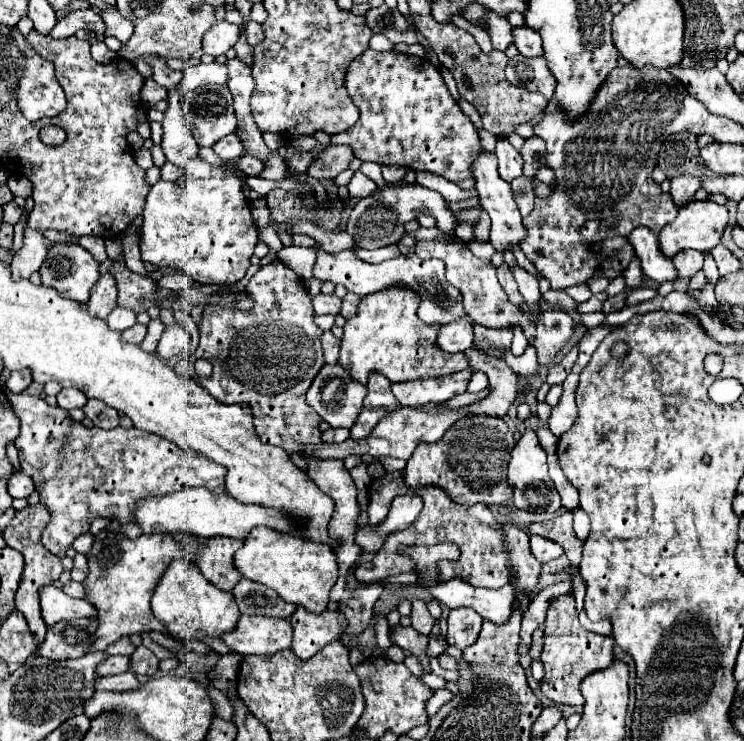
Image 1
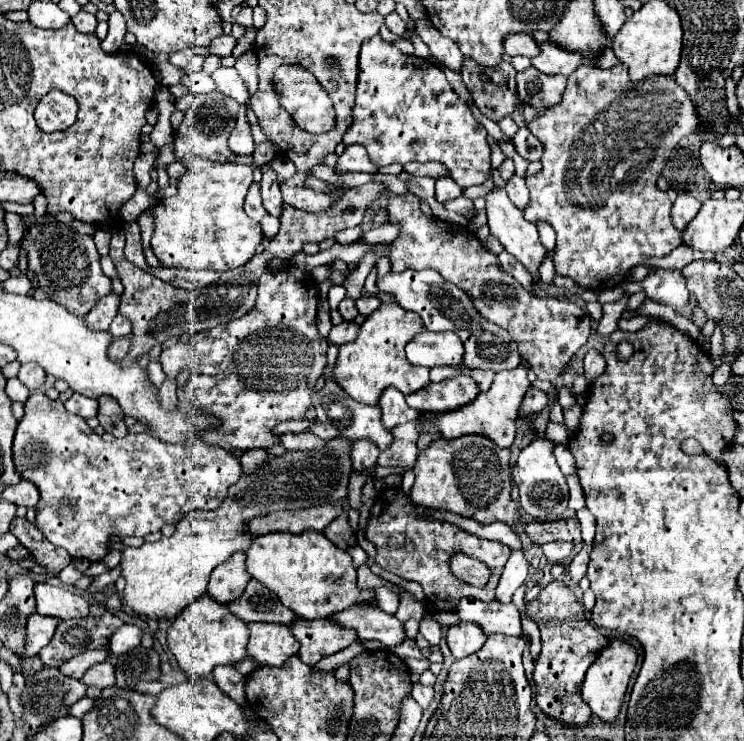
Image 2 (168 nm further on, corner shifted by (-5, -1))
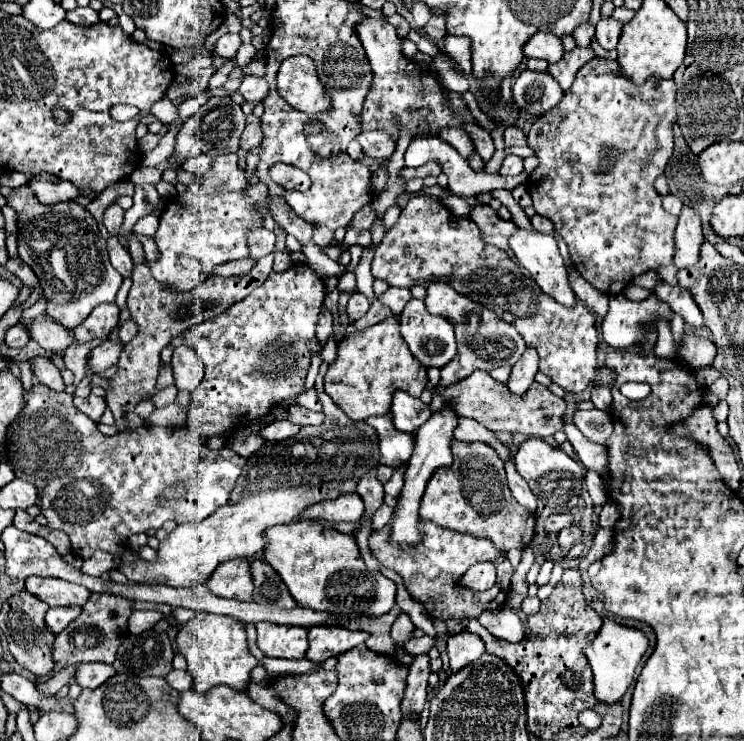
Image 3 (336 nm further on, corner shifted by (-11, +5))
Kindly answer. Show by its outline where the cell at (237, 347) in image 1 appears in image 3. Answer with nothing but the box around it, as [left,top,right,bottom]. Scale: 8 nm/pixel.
[183,264,323,436]

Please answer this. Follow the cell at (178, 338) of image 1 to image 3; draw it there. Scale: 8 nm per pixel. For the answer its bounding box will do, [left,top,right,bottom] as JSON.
[171,344,203,392]

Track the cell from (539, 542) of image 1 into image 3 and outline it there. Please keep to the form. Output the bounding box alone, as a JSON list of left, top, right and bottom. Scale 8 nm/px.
[557,526,583,548]

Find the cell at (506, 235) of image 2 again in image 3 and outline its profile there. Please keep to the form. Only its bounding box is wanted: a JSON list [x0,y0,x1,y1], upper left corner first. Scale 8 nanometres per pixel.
[509,230,577,304]

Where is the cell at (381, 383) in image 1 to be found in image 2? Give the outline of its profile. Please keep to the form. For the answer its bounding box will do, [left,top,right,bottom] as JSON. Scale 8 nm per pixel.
[379,388,417,430]

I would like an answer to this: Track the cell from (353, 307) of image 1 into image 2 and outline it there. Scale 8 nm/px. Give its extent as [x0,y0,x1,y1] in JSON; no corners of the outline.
[355,296,381,316]

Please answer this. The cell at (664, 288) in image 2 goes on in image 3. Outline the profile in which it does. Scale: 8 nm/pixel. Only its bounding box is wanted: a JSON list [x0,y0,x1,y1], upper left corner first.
[655,282,705,328]

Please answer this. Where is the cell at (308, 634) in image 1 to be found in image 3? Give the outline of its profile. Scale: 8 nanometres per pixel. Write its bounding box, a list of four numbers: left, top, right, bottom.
[305,626,369,664]

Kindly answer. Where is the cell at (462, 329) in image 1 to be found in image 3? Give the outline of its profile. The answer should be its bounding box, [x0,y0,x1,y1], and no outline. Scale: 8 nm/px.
[399,298,457,368]

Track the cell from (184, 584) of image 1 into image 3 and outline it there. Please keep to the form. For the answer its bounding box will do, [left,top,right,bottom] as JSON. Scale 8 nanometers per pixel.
[177,614,257,692]

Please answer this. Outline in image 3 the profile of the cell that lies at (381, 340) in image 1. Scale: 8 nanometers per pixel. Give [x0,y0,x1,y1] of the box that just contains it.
[325,316,427,420]

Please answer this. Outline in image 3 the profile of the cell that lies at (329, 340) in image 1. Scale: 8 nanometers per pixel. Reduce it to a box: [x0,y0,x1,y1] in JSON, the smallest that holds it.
[353,300,393,330]

